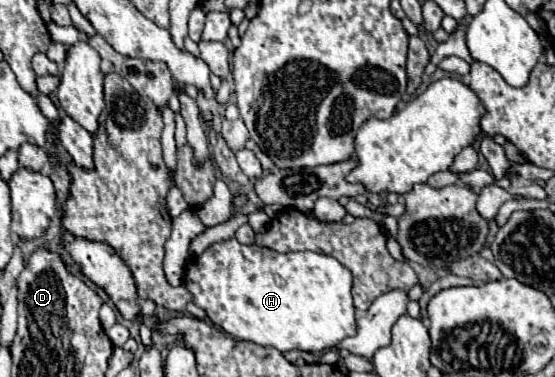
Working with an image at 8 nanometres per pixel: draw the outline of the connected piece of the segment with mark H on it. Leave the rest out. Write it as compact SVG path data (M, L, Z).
M234 237L210 245L202 255L188 265L184 287L192 293L192 301L206 311L210 321L228 335L252 341L256 345L270 345L278 351L310 351L320 353L338 345L344 337L356 333L356 317L352 305L352 273L334 257L314 251L278 253L268 247L242 245Z

